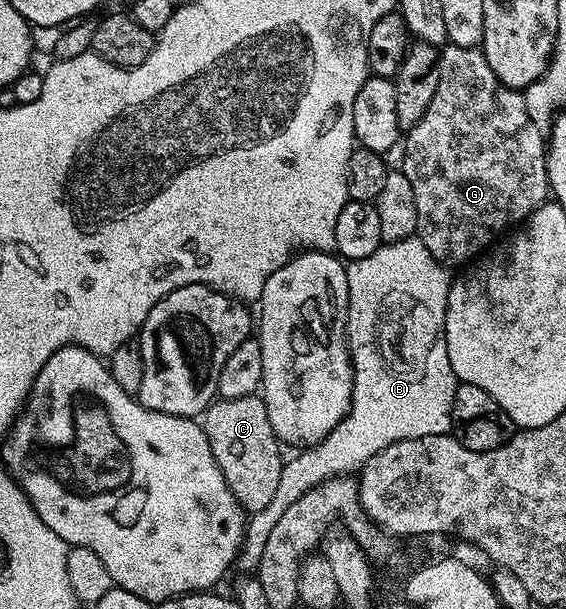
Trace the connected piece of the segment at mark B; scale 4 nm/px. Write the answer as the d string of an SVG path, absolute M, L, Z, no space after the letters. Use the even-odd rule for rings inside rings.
M416 236L412 238L405 238L402 241L384 243L370 256L363 258L352 259L347 265L347 286L348 286L348 344L349 354L353 366L353 386L352 386L352 404L348 410L347 416L343 418L328 433L324 440L315 446L302 449L295 458L289 457L282 463L279 474L279 485L275 491L275 497L267 504L267 508L263 508L257 514L252 515L245 523L245 540L241 543L241 554L247 552L256 552L256 554L263 554L263 548L267 548L267 536L271 536L271 531L274 530L275 524L279 524L285 512L295 501L299 500L300 496L306 495L319 483L325 482L329 478L342 477L350 475L355 471L361 469L362 466L375 454L375 452L382 451L383 448L389 447L399 440L418 439L419 436L431 436L447 434L452 431L453 425L453 406L454 394L458 388L458 380L454 376L454 370L450 366L450 361L446 358L445 348L445 316L447 306L447 296L450 292L450 284L452 277L448 275L448 270L442 263L438 262L436 258L431 256L431 252L427 251L427 246L423 244L421 238Z

